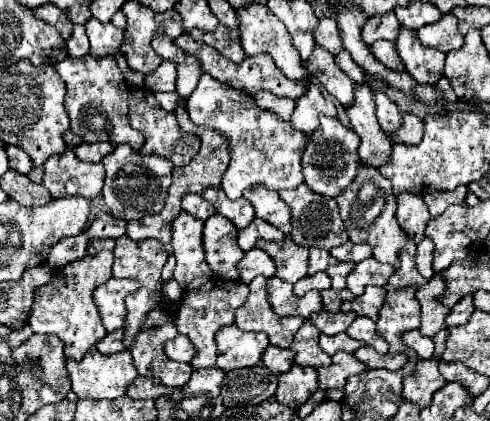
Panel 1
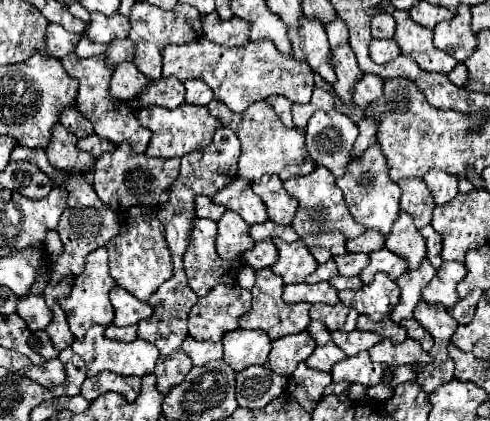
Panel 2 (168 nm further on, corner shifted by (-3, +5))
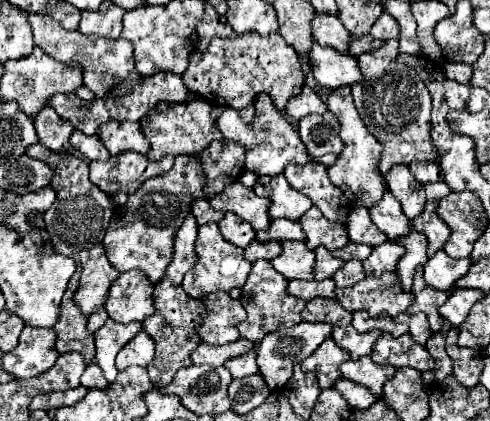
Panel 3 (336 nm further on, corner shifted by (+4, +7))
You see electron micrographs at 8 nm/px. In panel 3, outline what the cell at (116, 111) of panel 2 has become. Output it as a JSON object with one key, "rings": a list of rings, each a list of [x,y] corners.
{"rings":[[[110,120],[108,124],[102,124],[98,128],[98,136],[100,140],[106,144],[110,154],[120,154],[120,152],[140,152],[140,154],[148,154],[148,140],[142,134],[140,122],[136,124],[128,124],[128,122],[120,122],[120,120]]]}

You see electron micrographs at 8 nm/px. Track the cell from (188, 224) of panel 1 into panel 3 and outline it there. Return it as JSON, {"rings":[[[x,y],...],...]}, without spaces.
{"rings":[[[204,224],[198,228],[198,240],[196,240],[196,254],[198,254],[198,262],[196,266],[184,276],[182,288],[188,296],[192,298],[202,298],[210,292],[218,292],[218,290],[232,290],[232,288],[240,288],[244,286],[248,272],[250,272],[250,262],[244,258],[244,250],[236,248],[234,244],[230,244],[228,240],[222,238],[222,234],[218,232],[218,224]]]}

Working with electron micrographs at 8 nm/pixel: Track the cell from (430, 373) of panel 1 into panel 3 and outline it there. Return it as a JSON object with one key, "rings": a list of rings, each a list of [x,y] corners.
{"rings":[[[422,266],[416,268],[412,292],[416,294],[416,300],[414,300],[414,304],[406,312],[424,312],[428,316],[430,330],[438,332],[442,328],[442,324],[444,324],[444,318],[440,316],[438,308],[440,308],[440,304],[444,304],[448,294],[446,292],[438,292],[436,288],[430,288],[428,284],[424,284],[424,270],[422,270]]]}

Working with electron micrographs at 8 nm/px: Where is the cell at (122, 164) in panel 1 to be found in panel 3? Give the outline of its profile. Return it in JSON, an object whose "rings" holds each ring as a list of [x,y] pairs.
{"rings":[[[124,152],[118,156],[110,156],[110,160],[90,162],[90,180],[108,196],[120,190],[132,194],[142,182],[166,174],[172,164],[172,156],[164,156],[158,162],[150,162],[144,154]]]}

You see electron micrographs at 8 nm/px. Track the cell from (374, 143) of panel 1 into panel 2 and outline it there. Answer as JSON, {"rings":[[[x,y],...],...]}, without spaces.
{"rings":[[[351,46],[335,48],[335,50],[331,50],[331,54],[333,54],[333,68],[337,74],[337,82],[333,84],[333,88],[335,88],[337,96],[341,98],[341,102],[349,108],[353,104],[351,90],[355,88],[355,82],[359,82],[359,78],[363,78],[363,72],[357,66]]]}

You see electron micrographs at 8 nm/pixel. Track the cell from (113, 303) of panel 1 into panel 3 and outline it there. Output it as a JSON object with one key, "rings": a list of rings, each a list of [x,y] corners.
{"rings":[[[122,272],[108,290],[104,304],[108,316],[120,324],[144,322],[154,312],[154,284],[144,272]]]}

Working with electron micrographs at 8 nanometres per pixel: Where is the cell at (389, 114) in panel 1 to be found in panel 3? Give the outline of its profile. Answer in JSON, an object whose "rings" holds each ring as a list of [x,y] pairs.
{"rings":[[[312,40],[310,48],[310,64],[312,74],[316,82],[324,88],[340,88],[340,86],[352,86],[360,80],[360,68],[350,54],[336,52],[334,48],[322,48]]]}

